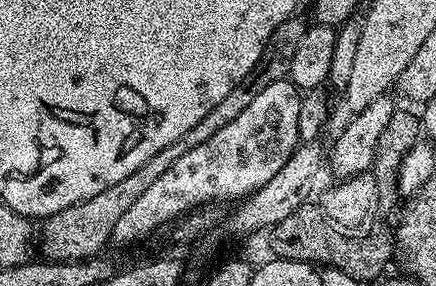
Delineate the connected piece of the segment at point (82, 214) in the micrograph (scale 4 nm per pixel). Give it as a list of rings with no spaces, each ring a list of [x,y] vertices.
[[[300,16],[283,20],[283,24],[279,24],[279,28],[275,28],[275,32],[271,32],[271,36],[265,41],[265,51],[259,64],[255,64],[251,80],[227,92],[227,96],[223,96],[219,105],[211,108],[211,112],[207,112],[207,116],[203,116],[203,120],[199,120],[195,128],[191,128],[179,140],[175,140],[175,144],[167,144],[167,148],[151,156],[147,164],[131,172],[131,176],[119,180],[119,184],[111,184],[111,188],[103,188],[99,196],[91,196],[91,200],[83,200],[71,208],[63,208],[63,212],[44,219],[42,226],[45,227],[39,230],[41,250],[45,253],[42,255],[50,262],[78,262],[84,258],[100,255],[104,251],[101,249],[107,244],[110,245],[119,216],[123,216],[123,212],[127,212],[127,208],[131,208],[131,204],[135,204],[135,200],[138,200],[147,188],[151,188],[151,184],[155,184],[155,180],[159,180],[159,176],[163,176],[163,172],[167,172],[167,168],[171,168],[171,164],[175,164],[179,156],[183,156],[183,152],[191,152],[191,148],[195,148],[203,140],[211,140],[211,136],[215,136],[219,128],[234,122],[239,112],[243,112],[243,108],[247,108],[247,104],[251,104],[251,100],[255,100],[255,96],[263,92],[267,84],[283,82],[289,78],[291,60],[295,60],[295,51],[299,49],[299,43],[302,42],[306,29],[307,23]]]

